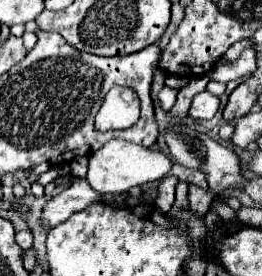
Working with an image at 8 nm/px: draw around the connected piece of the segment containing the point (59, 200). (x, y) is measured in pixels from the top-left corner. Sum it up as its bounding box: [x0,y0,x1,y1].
[41,177,103,229]

